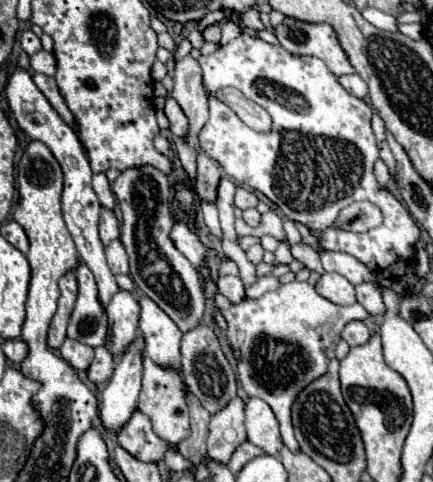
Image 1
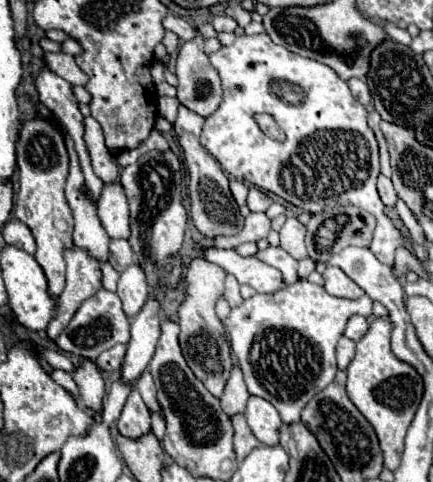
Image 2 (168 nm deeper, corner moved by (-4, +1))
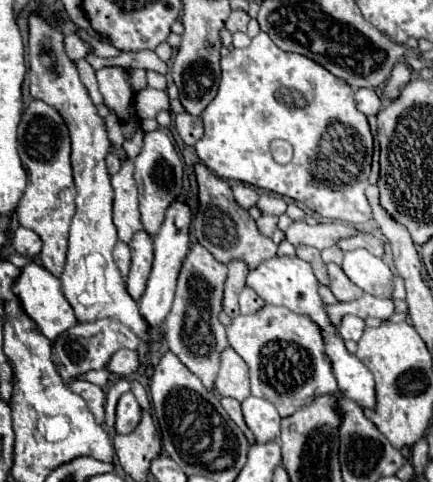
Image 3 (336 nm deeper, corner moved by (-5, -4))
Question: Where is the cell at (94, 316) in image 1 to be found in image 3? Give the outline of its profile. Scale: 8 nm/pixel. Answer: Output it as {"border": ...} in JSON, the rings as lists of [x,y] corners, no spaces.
{"border":[[[98,319],[98,321],[92,321],[92,323],[80,323],[72,329],[68,329],[68,333],[60,335],[58,339],[54,339],[52,343],[52,359],[54,359],[54,365],[56,365],[56,371],[60,373],[64,385],[70,385],[72,381],[78,379],[78,375],[86,373],[86,371],[92,371],[92,369],[104,369],[110,361],[110,357],[126,347],[126,349],[138,349],[140,345],[140,339],[128,329],[124,327],[120,321],[116,319]]]}

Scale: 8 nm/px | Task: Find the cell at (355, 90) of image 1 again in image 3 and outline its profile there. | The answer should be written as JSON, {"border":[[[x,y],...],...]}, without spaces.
{"border":[[[358,89],[356,91],[356,105],[364,115],[376,115],[380,109],[380,97],[374,89]]]}

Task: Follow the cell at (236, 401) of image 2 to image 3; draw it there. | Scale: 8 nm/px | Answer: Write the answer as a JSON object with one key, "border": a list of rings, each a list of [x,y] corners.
{"border":[[[226,347],[220,353],[220,369],[216,377],[216,387],[220,395],[234,397],[238,401],[244,401],[250,395],[248,365],[232,347]]]}

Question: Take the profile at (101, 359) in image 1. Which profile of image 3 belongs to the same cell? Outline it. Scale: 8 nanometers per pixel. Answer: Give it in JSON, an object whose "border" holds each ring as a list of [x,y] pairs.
{"border":[[[120,349],[112,355],[110,363],[108,363],[108,369],[116,375],[122,375],[122,377],[128,377],[132,375],[136,369],[140,367],[140,359],[138,359],[138,353],[136,351],[130,351],[130,349]]]}

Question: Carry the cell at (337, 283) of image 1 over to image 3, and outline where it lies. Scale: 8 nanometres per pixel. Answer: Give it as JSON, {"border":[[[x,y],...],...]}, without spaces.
{"border":[[[328,263],[328,277],[332,281],[330,289],[338,301],[354,301],[364,295],[364,291],[358,285],[354,285],[336,263]]]}

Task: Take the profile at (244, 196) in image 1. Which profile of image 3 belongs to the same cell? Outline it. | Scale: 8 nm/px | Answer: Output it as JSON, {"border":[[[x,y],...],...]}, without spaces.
{"border":[[[262,193],[258,199],[258,207],[262,213],[268,215],[282,215],[286,211],[286,201],[280,195],[272,195],[272,193]]]}

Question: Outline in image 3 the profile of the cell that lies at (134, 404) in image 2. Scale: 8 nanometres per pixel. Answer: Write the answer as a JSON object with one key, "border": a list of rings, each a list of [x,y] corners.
{"border":[[[132,391],[124,393],[116,405],[116,431],[132,433],[136,429],[136,425],[140,423],[140,413],[142,413],[142,409],[140,409],[136,397],[132,395]]]}

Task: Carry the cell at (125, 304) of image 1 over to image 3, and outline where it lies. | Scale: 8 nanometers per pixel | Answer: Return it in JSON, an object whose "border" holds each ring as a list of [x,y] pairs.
{"border":[[[136,231],[128,245],[132,251],[132,267],[126,283],[128,283],[128,293],[138,301],[144,293],[144,285],[152,271],[152,261],[154,261],[152,237],[146,231]]]}

